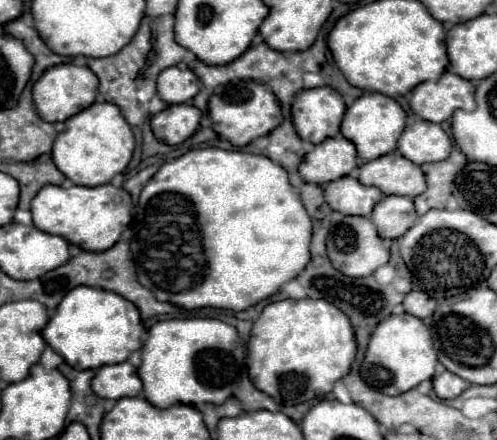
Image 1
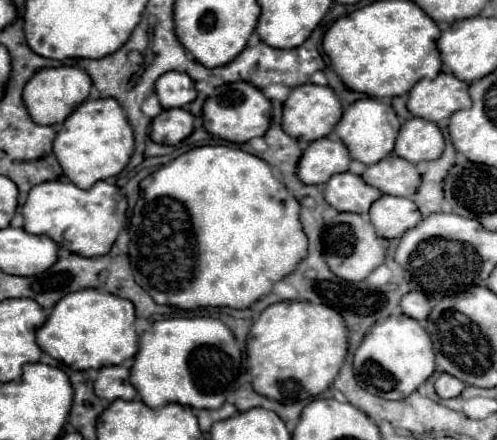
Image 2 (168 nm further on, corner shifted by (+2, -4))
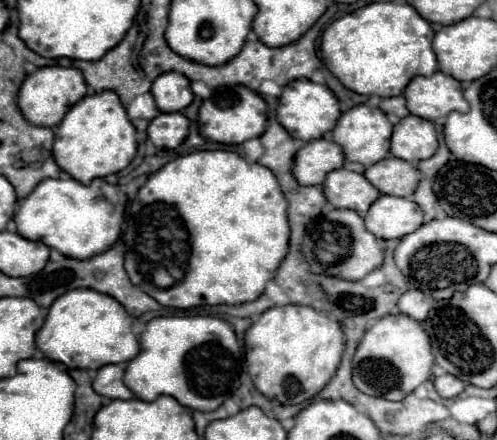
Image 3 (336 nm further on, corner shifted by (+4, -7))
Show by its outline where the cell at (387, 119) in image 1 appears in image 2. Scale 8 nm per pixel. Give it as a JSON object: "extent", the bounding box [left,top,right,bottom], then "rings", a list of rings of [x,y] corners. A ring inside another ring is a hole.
{"extent":[335,97,401,165],"rings":[[[365,97],[345,109],[339,125],[335,127],[335,133],[347,145],[347,149],[355,161],[361,161],[365,165],[373,165],[393,151],[395,137],[397,137],[399,129],[401,129],[401,121],[389,103]]]}

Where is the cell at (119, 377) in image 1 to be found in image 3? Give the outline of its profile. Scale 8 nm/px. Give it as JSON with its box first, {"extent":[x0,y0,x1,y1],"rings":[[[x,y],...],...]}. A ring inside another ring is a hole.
{"extent":[93,364,133,400],"rings":[[[107,364],[105,368],[97,370],[97,378],[93,380],[93,390],[107,398],[119,398],[129,400],[133,398],[133,392],[123,384],[125,368],[121,364]]]}

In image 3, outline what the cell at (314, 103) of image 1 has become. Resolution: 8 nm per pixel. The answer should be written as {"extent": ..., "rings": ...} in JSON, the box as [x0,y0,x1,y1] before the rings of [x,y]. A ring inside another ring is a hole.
{"extent":[277,78,341,142],"rings":[[[303,78],[283,86],[283,94],[279,96],[279,106],[277,106],[277,120],[293,138],[299,138],[305,142],[321,138],[325,132],[335,128],[339,116],[341,116],[339,100],[325,84],[315,84]]]}

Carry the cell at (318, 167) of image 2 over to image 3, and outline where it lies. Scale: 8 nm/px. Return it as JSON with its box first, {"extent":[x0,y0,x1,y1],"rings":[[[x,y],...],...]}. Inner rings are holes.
{"extent":[293,138,345,186],"rings":[[[325,138],[311,140],[303,148],[299,148],[299,152],[295,154],[293,176],[301,186],[323,184],[325,176],[341,168],[343,162],[345,158],[339,144],[329,142]]]}

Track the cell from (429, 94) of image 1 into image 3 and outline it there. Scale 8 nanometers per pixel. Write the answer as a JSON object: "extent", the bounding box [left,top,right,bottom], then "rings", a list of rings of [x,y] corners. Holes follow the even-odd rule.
{"extent":[405,72,469,120],"rings":[[[443,72],[433,76],[415,76],[405,88],[405,100],[411,114],[425,120],[437,120],[449,112],[467,112],[469,104],[463,98],[461,82]]]}

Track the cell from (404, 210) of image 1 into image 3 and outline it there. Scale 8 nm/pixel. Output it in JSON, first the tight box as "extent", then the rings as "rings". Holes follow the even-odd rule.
{"extent":[365,196,423,238],"rings":[[[379,196],[365,214],[365,226],[377,238],[403,238],[423,224],[421,208],[409,198]]]}

